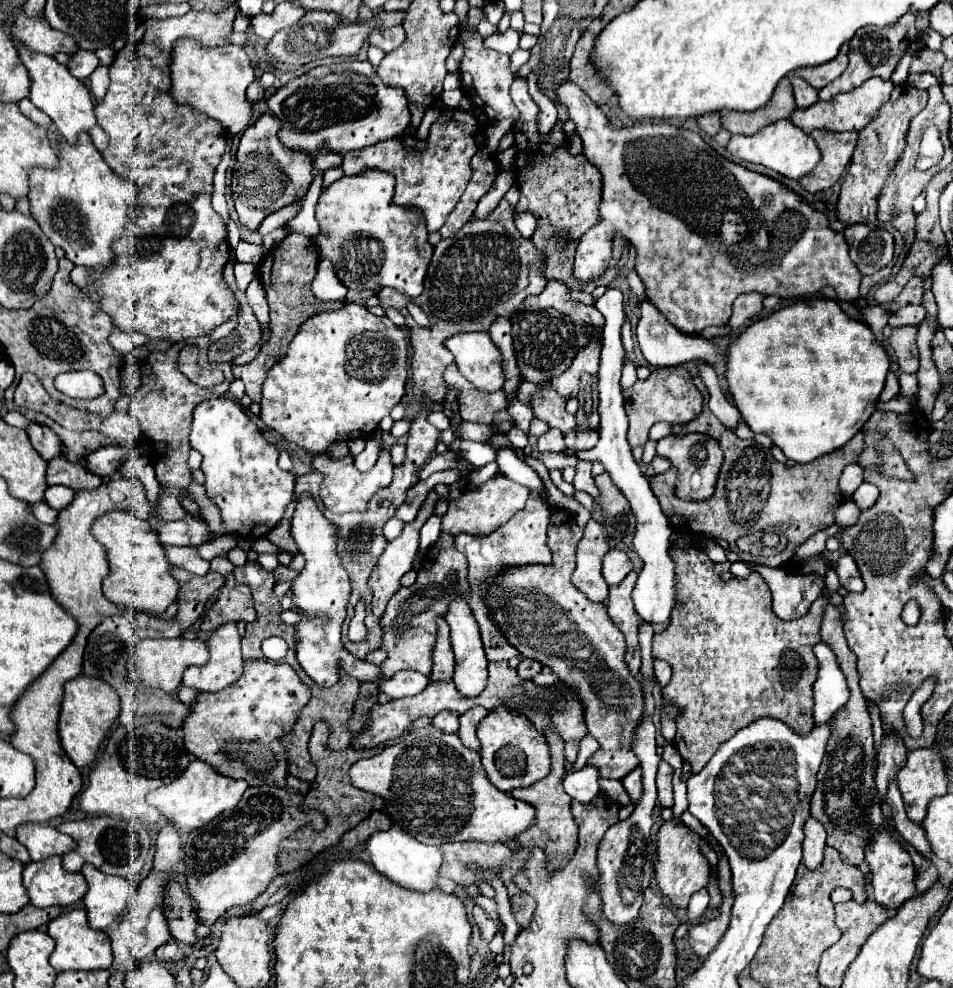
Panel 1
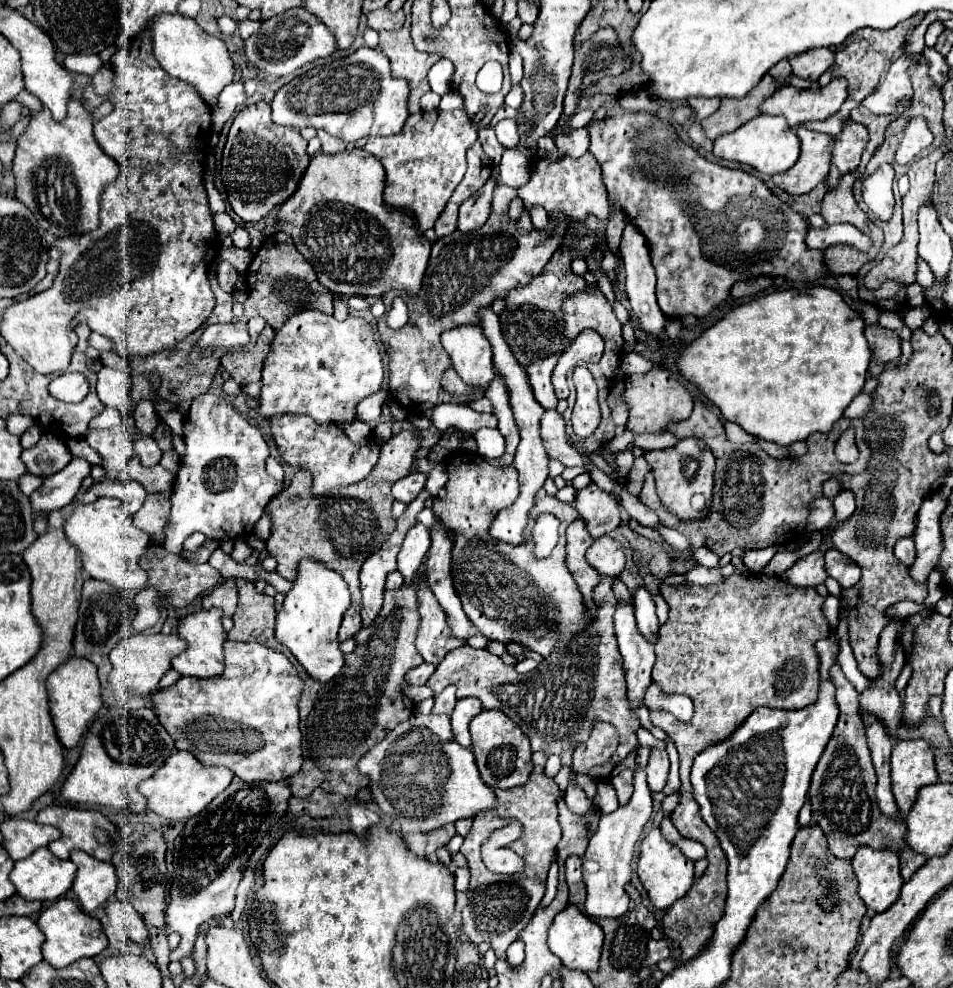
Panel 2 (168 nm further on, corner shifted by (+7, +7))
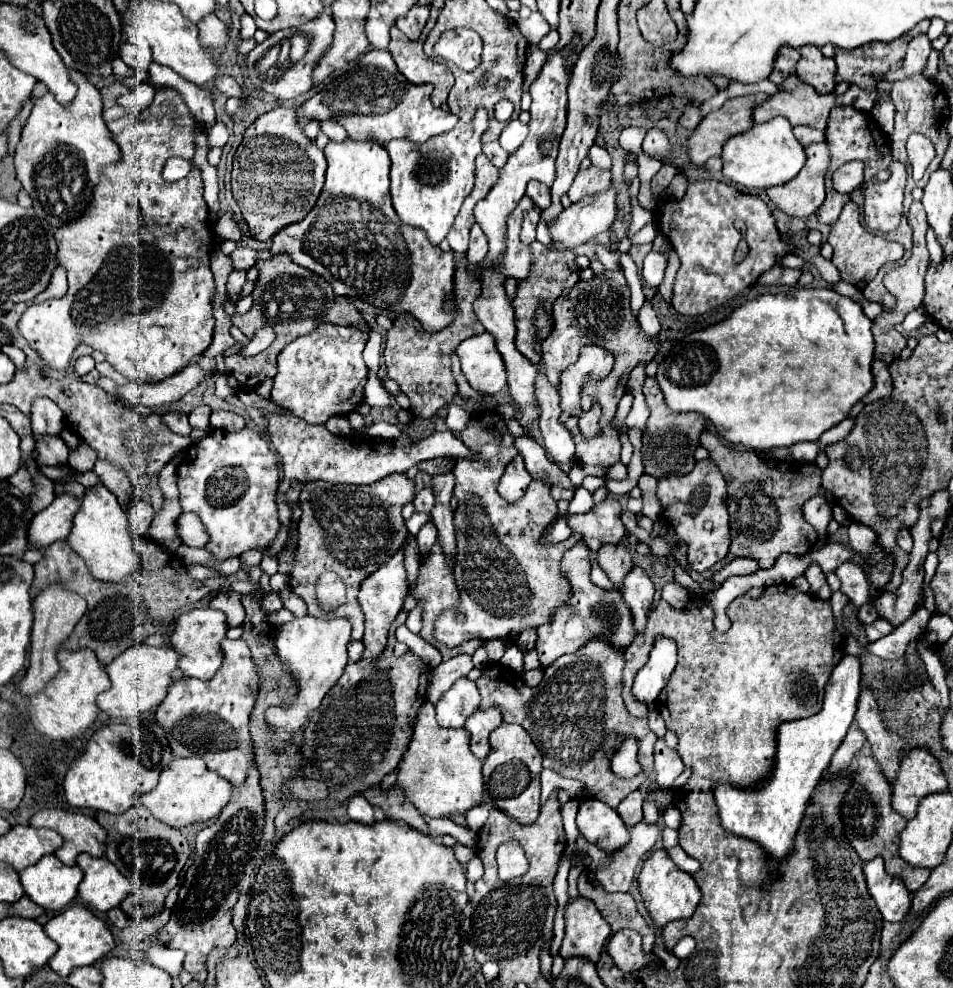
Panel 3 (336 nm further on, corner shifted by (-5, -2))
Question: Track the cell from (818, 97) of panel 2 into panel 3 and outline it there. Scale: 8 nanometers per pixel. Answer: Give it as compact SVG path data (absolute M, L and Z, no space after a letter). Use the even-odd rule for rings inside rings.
M788 76L788 80L780 86L780 92L774 94L766 104L758 106L756 112L754 112L754 120L756 122L766 122L766 120L772 120L776 116L784 116L790 120L792 126L810 126L810 128L820 128L824 130L826 124L828 124L828 116L830 116L830 110L836 108L836 106L852 106L860 112L870 112L870 108L874 106L874 94L866 94L862 92L858 86L850 86L844 94L816 94L814 88L810 88L808 84L800 82L798 76Z

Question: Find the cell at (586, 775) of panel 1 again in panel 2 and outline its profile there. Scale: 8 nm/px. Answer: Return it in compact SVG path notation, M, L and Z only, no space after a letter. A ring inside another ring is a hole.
M570 781L570 785L568 785L568 789L566 789L564 801L566 801L566 805L570 807L570 811L576 813L576 815L586 815L586 813L590 813L590 811L596 809L594 803L584 795L584 791L582 791L578 785L574 785L572 781Z

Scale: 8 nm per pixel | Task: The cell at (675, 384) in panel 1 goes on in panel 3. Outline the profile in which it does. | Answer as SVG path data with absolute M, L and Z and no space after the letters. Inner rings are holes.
M646 378L644 382L644 396L646 396L646 404L650 408L650 418L648 418L648 426L646 432L642 436L644 440L644 448L642 448L642 456L644 456L644 472L652 474L656 478L662 476L682 476L686 472L690 472L694 468L694 450L698 448L698 436L704 430L704 418L698 412L682 412L676 414L672 412L666 402L664 402L664 394L656 382L656 378Z

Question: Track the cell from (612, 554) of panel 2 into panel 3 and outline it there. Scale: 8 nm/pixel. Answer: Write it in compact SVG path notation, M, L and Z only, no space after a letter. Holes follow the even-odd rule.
M606 544L598 550L598 556L596 556L596 562L600 564L600 568L608 574L608 578L618 586L622 584L622 580L626 578L626 574L634 568L634 562L632 562L632 554L626 546L618 544L618 546L612 546L612 544Z

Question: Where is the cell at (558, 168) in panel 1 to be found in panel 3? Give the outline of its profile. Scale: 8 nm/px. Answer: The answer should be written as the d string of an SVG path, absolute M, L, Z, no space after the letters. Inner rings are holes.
M586 168L580 170L574 178L574 184L570 188L570 200L578 202L586 196L594 196L598 192L604 192L612 186L612 174L608 170L600 170L600 168Z

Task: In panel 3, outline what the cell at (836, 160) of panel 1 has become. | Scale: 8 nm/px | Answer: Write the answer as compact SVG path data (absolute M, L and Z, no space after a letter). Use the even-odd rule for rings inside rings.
M810 144L804 152L806 164L802 172L794 180L766 190L770 200L776 202L786 214L800 218L814 214L822 206L824 176L830 166L828 144Z

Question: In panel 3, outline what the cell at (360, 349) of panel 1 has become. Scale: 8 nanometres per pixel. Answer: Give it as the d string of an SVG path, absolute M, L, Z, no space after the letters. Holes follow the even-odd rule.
M320 324L306 336L290 342L278 356L278 374L274 376L272 402L286 408L308 424L326 424L332 416L348 416L360 402L362 390L368 380L368 366L362 358L362 350L368 342L368 334L356 328Z

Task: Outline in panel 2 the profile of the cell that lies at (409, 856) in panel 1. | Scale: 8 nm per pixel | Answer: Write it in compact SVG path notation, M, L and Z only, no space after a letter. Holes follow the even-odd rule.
M354 803L348 809L348 819L350 819L350 829L358 835L362 835L368 827L372 827L374 823L378 823L378 817L374 811L370 811L368 807Z

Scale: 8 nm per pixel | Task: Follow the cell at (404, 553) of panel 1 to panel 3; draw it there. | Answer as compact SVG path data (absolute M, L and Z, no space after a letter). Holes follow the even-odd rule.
M398 550L384 566L378 568L378 572L370 574L362 582L358 602L366 616L366 630L364 630L364 640L362 640L366 646L364 658L376 658L384 650L390 624L394 622L396 614L402 610L406 590L408 590L408 586L406 586L406 570L404 570L404 550Z

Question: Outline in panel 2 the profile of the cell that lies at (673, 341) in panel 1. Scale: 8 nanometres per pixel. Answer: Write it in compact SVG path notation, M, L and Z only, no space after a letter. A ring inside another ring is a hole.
M628 223L624 229L622 243L620 243L620 255L624 261L624 269L626 269L626 293L628 293L628 299L632 305L632 315L634 315L634 319L638 319L638 323L642 325L644 331L658 335L664 329L666 317L662 315L662 311L656 303L656 273L654 273L652 259L650 259L650 247L646 243L646 237L642 233L638 233L632 223Z

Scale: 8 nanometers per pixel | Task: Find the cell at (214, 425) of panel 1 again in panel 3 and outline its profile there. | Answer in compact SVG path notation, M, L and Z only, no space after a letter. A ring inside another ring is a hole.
M244 428L238 432L212 430L186 452L186 460L178 466L178 488L182 512L194 512L200 516L210 534L208 550L218 558L240 556L250 548L266 548L280 530L278 508L276 508L276 488L278 488L278 458L254 430Z

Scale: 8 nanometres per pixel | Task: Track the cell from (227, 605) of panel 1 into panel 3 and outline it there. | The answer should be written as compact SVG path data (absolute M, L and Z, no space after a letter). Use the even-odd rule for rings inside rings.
M222 590L210 600L210 608L222 610L226 614L228 626L242 626L244 622L244 606L242 606L242 594L232 590Z

